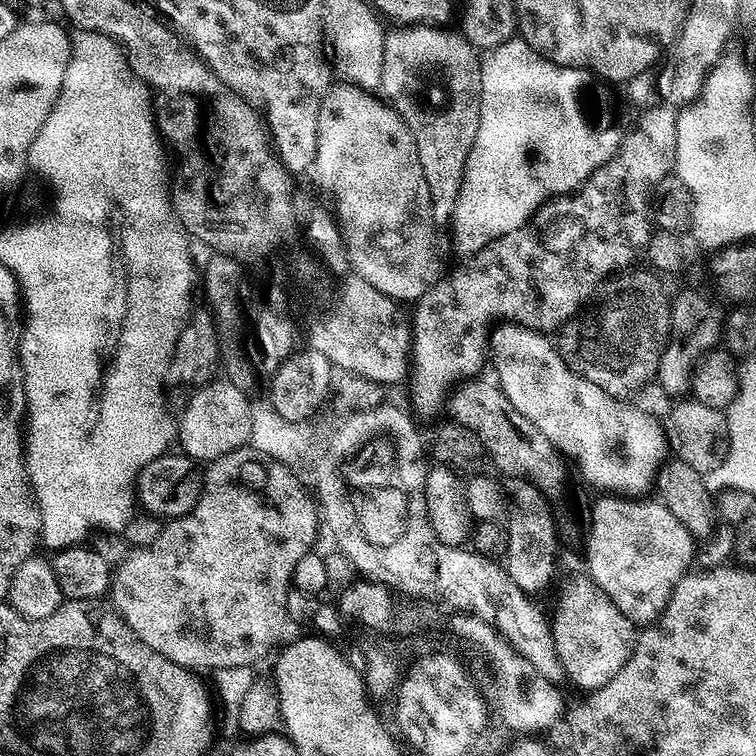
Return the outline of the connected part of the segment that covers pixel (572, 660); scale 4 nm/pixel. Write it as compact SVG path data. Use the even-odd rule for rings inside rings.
M587 575L572 576L556 596L556 609L550 612L554 650L560 659L563 675L584 690L606 686L628 662L634 643L634 625L606 598L606 594Z

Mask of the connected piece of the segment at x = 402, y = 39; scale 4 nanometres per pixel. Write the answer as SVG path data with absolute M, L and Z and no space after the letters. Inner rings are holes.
M425 25L391 30L385 35L381 93L399 113L414 138L422 172L430 188L432 217L438 226L451 221L465 161L479 122L481 94L477 49L457 31Z

